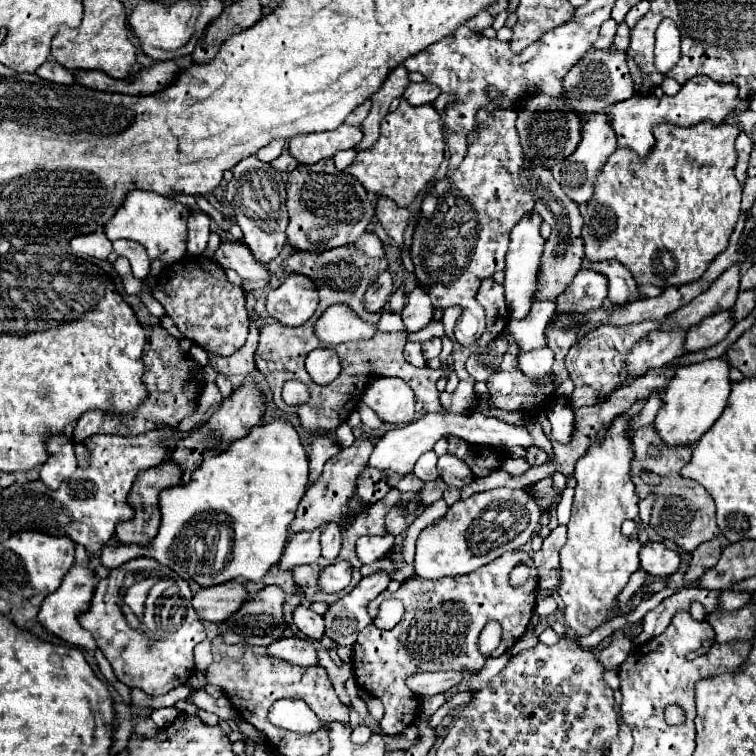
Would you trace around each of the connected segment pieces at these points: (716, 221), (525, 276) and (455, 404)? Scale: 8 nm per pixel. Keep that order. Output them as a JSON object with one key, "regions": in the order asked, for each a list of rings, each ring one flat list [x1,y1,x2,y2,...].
{"regions":[[[703,121,703,123,697,123,693,127,675,127,675,125,669,125,669,123,661,123,653,129,653,135,655,135,655,145,651,149,651,153,647,157,639,157,635,155,631,149,617,149,609,159,607,163,603,165,603,169,599,171,599,175,595,177,595,191,593,191,593,197,581,205,581,215,585,219,585,225,583,225,583,241,585,241,585,259,587,261,605,261,605,259,617,259,619,263,623,263,633,279,641,285,641,283,651,283,655,287,669,287,669,285,685,285,685,283,691,283,695,279,699,279,705,269,709,267,709,263,715,259,715,255,719,255,721,251,727,249,727,241,729,241,729,235,733,231,733,225,735,221,739,219,739,205,741,205,741,185,737,183,735,179,735,163,737,163,737,153,735,153,735,139,739,135,739,127,735,125,729,125,729,123,723,123,723,125,713,125,711,121]],[[531,213,531,215,525,215,511,231,511,243,505,259,505,281,503,281,511,319,525,319,531,311,531,297,535,295,537,273,539,273,539,263,541,263,543,243,545,243,545,239,539,235,539,225,541,225,541,217]],[[453,339,453,343,455,343,453,353,459,351,459,355,461,355,461,357,457,357,455,363,453,363,455,373,457,373,457,377,459,377,459,385,457,385,457,389,455,389,453,393,441,393,439,399,441,399,441,405,447,407,447,409,453,411,453,413,471,413,471,411,473,411,473,405,475,405,475,401,477,401,477,395,475,395,475,391,473,391,475,379,473,379,473,377,465,371,465,367,463,367,463,363,465,363,467,355,471,353,471,349,459,345,455,339]]]}

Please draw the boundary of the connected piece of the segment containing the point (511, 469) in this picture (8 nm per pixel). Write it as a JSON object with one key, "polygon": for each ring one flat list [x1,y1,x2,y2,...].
{"polygon":[[513,457,513,459,505,459,501,467,511,475,519,475,519,473,525,473,531,465,523,457]]}

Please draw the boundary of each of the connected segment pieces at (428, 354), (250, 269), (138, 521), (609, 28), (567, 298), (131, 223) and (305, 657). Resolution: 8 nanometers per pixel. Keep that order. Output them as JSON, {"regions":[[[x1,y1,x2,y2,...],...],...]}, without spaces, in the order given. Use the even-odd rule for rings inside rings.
{"regions":[[[429,339,423,343,423,355,425,359,433,359,433,357,439,357,441,353,441,339]],[[223,239,215,251,215,259,221,267,225,269,233,269,241,279,251,279,251,281,259,281,259,279,271,279,269,267,261,265,253,259,251,251,239,243,239,241,227,241]],[[165,459,161,465,153,467,153,469,145,469,137,475,133,487,131,487,131,493,127,497,127,503,133,507,135,511,135,517,121,523,117,527,117,539,119,543,137,543,137,545,149,545,153,541,153,537,157,535,157,529,159,529,159,523,161,523,161,513,159,513,159,493,165,489,165,487,175,487,181,483,181,471,179,467,175,467,175,463,171,463,171,459]],[[607,19,603,25,601,25,601,31,599,31,599,39,591,45,591,49,607,49,615,37,615,31,617,31,617,23,613,19]],[[581,267,571,287,567,287,563,295,559,295,555,313,559,315,559,313,593,311,603,305,605,297,607,297,607,279,603,279,603,275,597,275,591,269]],[[131,191,115,213,115,217,105,225,105,233,109,241,117,239,131,239,141,243,147,249,149,259,157,259,163,265,171,265,179,261,187,253,187,217,189,209,175,199,161,197,153,191]],[[297,635,285,637,275,641,273,645,267,647,269,653,273,657,279,657,283,661,289,661,293,665,301,665,301,667,311,667,311,665,319,665,317,659,317,649,309,639,301,639]]]}

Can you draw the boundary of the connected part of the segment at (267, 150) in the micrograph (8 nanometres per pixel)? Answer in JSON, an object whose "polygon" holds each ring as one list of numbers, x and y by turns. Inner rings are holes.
{"polygon":[[275,139,275,141,271,141,267,147,263,147,259,153,257,153,257,159,259,161,265,161,265,163,271,163,281,151,283,151,283,147,285,147,285,139]]}

